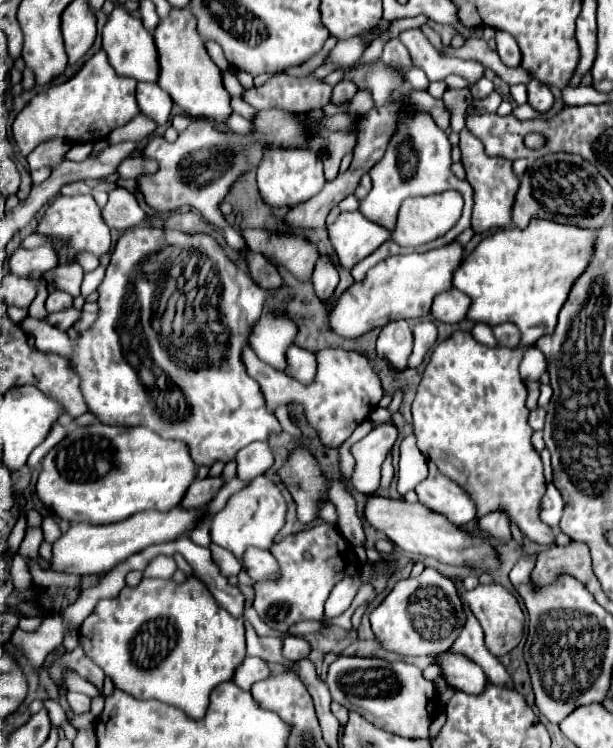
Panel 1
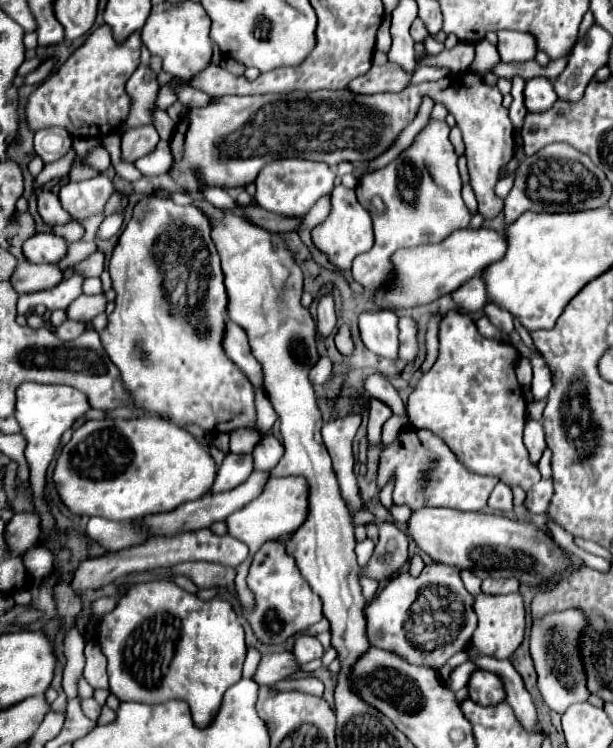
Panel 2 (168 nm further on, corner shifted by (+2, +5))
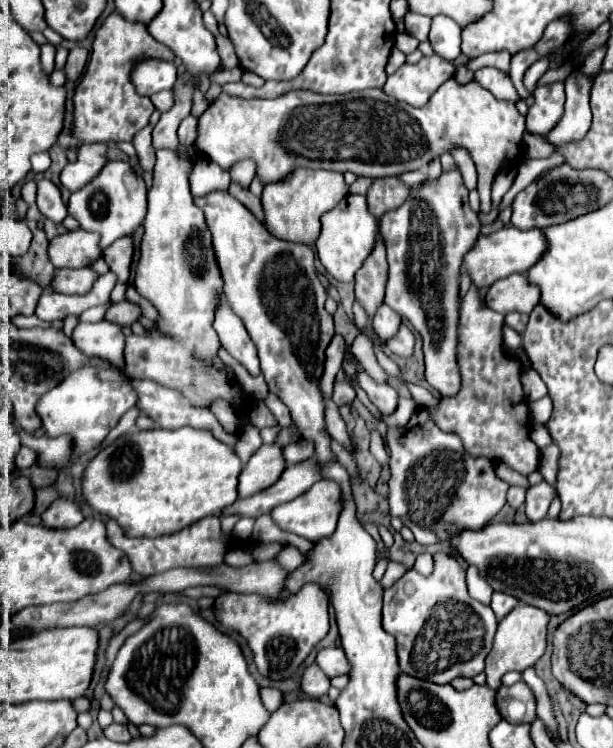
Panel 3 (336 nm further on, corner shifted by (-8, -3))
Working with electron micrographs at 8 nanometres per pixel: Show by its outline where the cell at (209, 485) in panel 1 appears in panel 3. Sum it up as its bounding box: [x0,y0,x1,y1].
[240,444,286,498]

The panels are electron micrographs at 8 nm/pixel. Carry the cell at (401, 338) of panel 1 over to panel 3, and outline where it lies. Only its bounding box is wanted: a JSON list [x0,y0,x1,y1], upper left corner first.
[372,304,400,342]

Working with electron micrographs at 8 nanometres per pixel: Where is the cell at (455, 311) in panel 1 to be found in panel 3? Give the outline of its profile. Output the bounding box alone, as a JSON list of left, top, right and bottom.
[486,274,540,316]

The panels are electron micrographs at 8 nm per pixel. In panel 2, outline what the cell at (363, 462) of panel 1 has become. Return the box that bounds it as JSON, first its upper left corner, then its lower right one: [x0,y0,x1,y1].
[366,400,392,446]

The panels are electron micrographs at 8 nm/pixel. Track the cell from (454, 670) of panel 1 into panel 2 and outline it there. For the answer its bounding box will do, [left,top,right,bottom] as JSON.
[468,670,506,706]

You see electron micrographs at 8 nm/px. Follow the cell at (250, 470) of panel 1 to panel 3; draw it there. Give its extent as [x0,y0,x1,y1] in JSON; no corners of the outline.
[284,440,314,464]

